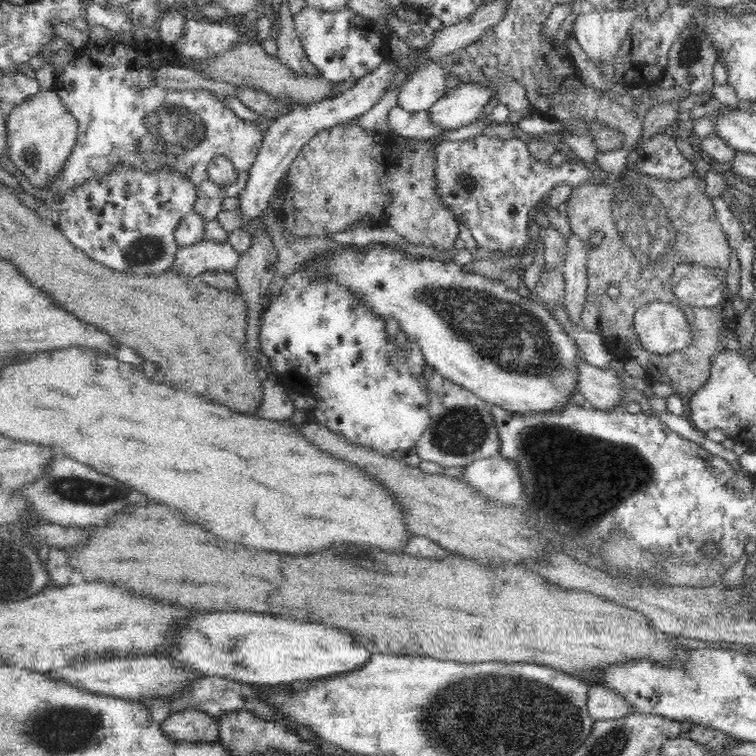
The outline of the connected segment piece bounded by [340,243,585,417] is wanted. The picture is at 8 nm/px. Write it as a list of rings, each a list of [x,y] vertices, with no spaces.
[[[370,243],[366,246],[344,248],[348,258],[340,258],[340,270],[348,282],[364,286],[376,302],[376,310],[384,310],[388,318],[398,320],[400,330],[408,334],[410,341],[416,341],[422,349],[424,360],[441,376],[473,392],[480,400],[508,410],[508,414],[527,415],[552,414],[553,410],[564,408],[570,402],[572,392],[579,386],[576,364],[585,361],[562,325],[538,300],[522,298],[514,289],[480,274],[462,272],[462,266],[453,261],[424,258],[416,259],[400,248]]]

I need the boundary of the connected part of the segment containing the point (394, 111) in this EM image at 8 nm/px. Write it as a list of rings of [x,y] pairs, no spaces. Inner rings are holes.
[[[400,105],[393,107],[388,113],[390,133],[403,138],[418,138],[426,140],[437,138],[447,130],[430,121],[428,111],[408,112]]]

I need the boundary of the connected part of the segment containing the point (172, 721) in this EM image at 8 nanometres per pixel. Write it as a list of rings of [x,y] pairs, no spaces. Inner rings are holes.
[[[196,709],[172,712],[162,723],[164,733],[174,740],[200,740],[215,742],[218,739],[218,720],[211,714]]]

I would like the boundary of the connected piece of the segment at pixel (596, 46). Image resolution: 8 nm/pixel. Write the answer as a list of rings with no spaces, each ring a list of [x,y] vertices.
[[[586,7],[576,17],[573,32],[592,60],[610,60],[616,56],[635,18],[634,10]]]

